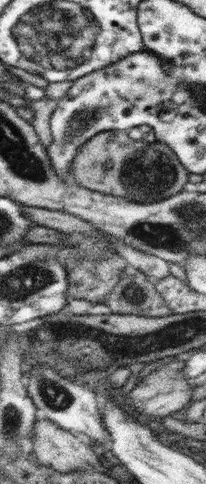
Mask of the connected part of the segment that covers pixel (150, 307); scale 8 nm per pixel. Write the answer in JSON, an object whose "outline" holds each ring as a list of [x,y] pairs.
{"outline":[[[131,265],[121,272],[118,284],[105,296],[113,314],[161,318],[170,315],[170,308],[156,290],[155,281]]]}

